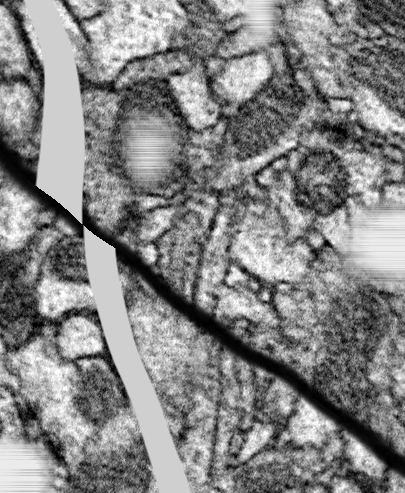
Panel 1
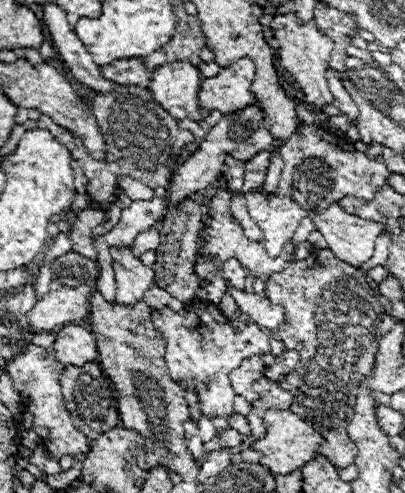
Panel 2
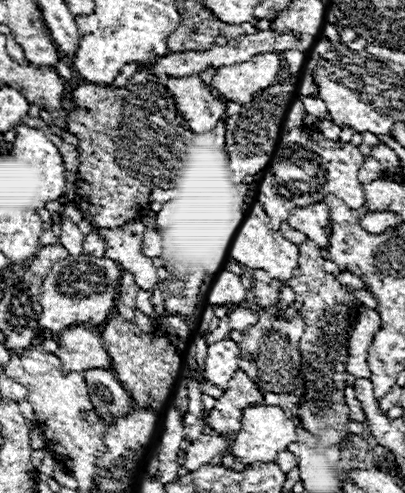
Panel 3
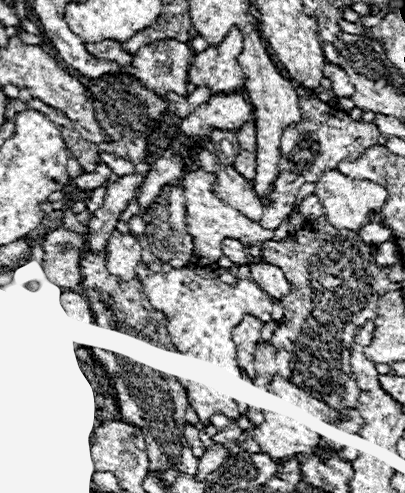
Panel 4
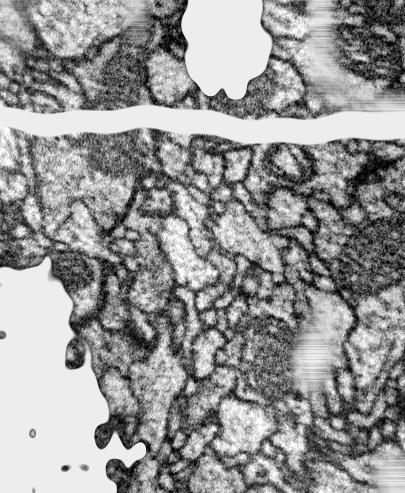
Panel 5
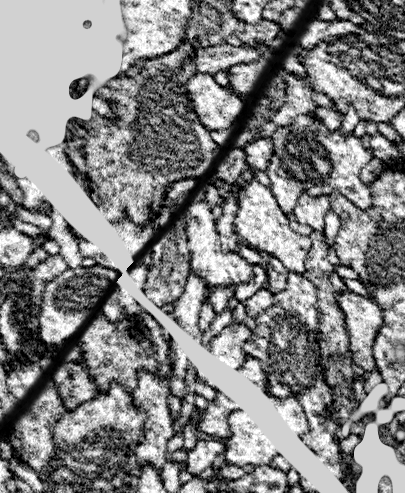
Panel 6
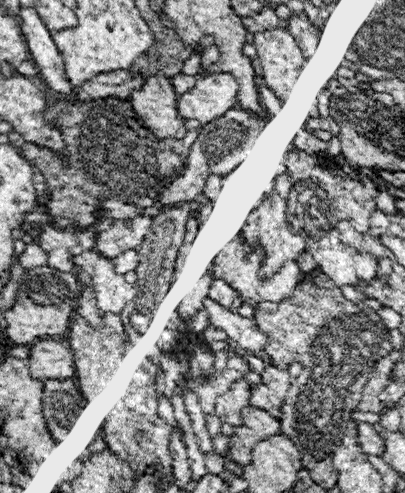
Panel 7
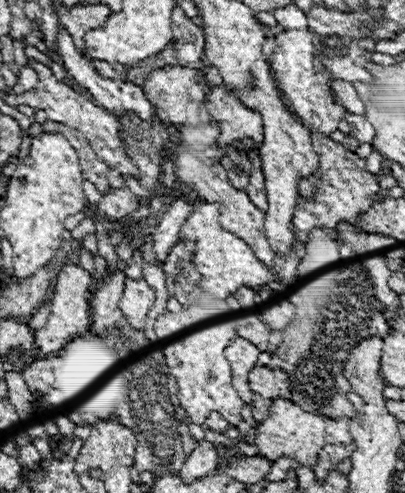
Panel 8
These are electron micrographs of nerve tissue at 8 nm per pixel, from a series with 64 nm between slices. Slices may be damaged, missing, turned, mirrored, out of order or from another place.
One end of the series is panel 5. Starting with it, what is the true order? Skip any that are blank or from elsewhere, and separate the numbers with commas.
5, 6, 3, 1, 7, 2, 4, 8

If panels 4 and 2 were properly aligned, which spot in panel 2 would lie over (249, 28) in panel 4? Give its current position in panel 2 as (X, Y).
(261, 60)

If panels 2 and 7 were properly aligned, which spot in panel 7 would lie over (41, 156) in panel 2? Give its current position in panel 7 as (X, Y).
(8, 170)

